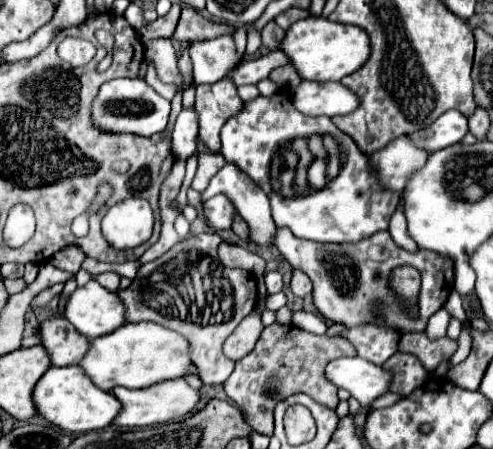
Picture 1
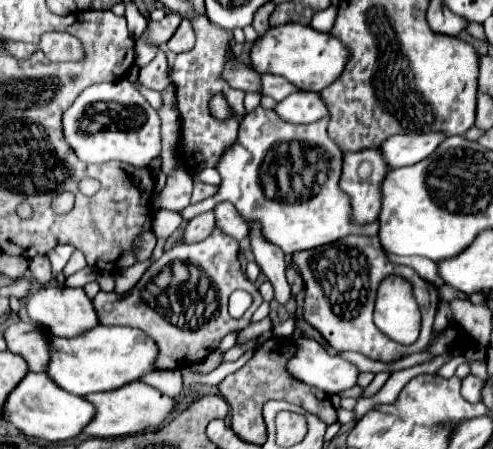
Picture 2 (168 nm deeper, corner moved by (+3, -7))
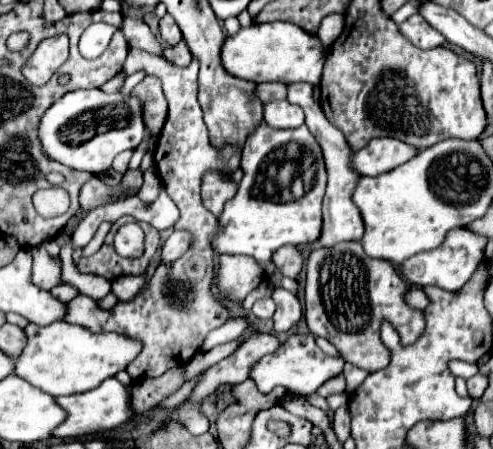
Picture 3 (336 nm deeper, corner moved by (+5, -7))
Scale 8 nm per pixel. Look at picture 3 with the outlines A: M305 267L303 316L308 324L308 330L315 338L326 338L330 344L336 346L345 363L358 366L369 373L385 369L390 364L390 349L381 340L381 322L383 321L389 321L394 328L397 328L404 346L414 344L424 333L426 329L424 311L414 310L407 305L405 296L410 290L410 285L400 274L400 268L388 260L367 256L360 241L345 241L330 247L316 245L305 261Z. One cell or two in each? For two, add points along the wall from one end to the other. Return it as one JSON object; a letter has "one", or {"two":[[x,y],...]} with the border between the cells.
{"A":"one"}

